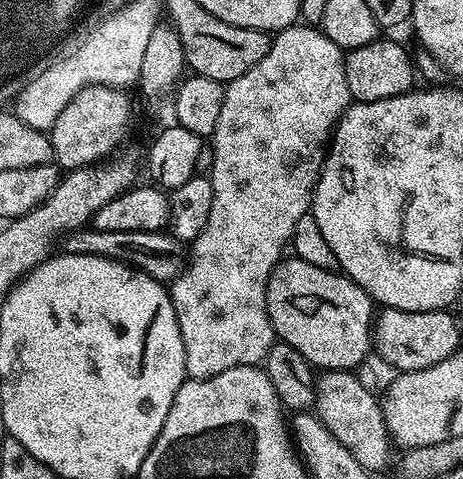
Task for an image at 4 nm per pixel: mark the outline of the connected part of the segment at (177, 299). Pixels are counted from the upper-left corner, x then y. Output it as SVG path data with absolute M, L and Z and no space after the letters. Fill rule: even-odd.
M294 24L285 30L276 31L269 43L267 56L255 64L243 76L225 86L223 96L223 112L219 112L219 124L215 124L215 132L211 135L213 142L213 199L211 200L211 216L207 216L207 224L203 232L191 244L191 263L182 271L178 278L174 278L168 287L169 295L175 308L175 316L179 324L179 332L183 336L183 352L185 353L185 373L189 378L210 378L219 376L219 372L227 372L227 368L240 366L256 366L264 363L267 352L273 347L275 335L273 325L267 312L265 293L271 272L282 261L287 247L293 237L295 224L304 214L310 213L313 189L317 186L317 176L321 166L325 163L327 147L333 137L337 121L345 115L345 109L351 104L349 89L347 88L347 72L345 71L346 51L339 48L320 29L309 24Z

